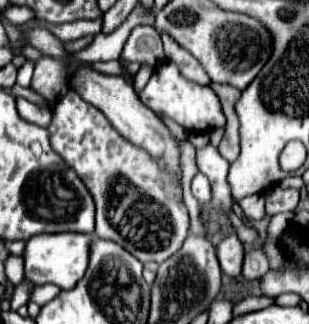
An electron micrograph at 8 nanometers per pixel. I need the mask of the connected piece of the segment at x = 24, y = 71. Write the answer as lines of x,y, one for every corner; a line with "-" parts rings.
25,62
18,70
18,84
20,86
24,86
24,88
28,88
30,86
30,78
32,78
32,68
34,68
34,62

